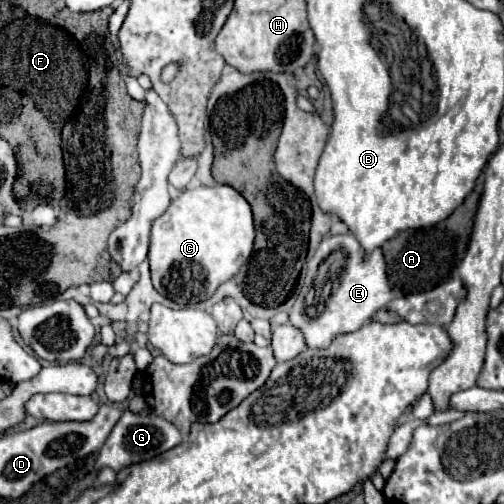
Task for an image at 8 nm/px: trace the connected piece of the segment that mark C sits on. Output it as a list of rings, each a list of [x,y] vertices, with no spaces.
[[[220,183],[184,189],[152,223],[148,261],[154,289],[180,305],[206,301],[250,261],[253,244],[252,209],[236,189]]]

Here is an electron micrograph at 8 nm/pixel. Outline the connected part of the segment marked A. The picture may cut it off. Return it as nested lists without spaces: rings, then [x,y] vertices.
[[[470,193],[466,201],[452,213],[452,217],[448,217],[448,221],[442,221],[432,229],[400,233],[400,237],[388,241],[388,245],[384,245],[384,259],[390,285],[402,289],[402,293],[408,295],[434,289],[436,285],[440,285],[440,281],[446,281],[456,269],[456,265],[464,259],[478,199],[480,199],[478,193]]]

